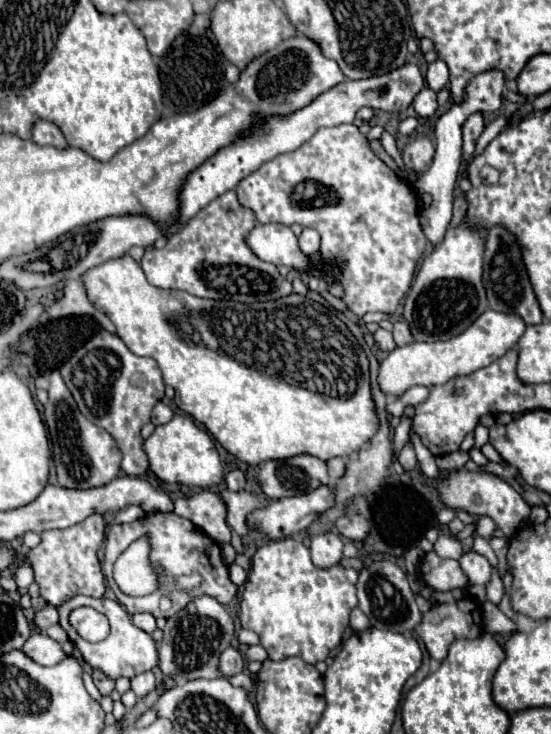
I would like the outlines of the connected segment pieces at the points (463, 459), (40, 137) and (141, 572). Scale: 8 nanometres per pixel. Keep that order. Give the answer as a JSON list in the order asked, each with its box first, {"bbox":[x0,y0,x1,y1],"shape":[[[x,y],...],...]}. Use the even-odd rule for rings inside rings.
[{"bbox":[436,452,468,472],"shape":[[[454,452],[454,454],[446,454],[446,456],[438,456],[436,458],[436,464],[438,468],[444,472],[444,470],[458,470],[462,468],[464,464],[468,462],[468,452]]]},{"bbox":[32,120,68,148],"shape":[[[36,120],[34,122],[34,126],[32,126],[32,140],[36,144],[42,144],[42,146],[46,146],[46,144],[52,144],[56,148],[66,148],[68,146],[66,140],[64,140],[62,130],[56,124],[48,122],[48,120]]]},{"bbox":[114,540,158,596],"shape":[[[148,540],[130,544],[114,564],[114,580],[128,596],[144,596],[158,588],[158,574],[148,564]]]}]

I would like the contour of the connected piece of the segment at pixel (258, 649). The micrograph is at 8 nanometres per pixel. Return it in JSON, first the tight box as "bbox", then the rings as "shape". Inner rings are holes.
{"bbox":[244,644,268,662],"shape":[[[256,644],[256,646],[248,646],[244,656],[246,656],[246,660],[260,660],[260,662],[264,662],[268,658],[268,652],[264,650],[262,644]]]}

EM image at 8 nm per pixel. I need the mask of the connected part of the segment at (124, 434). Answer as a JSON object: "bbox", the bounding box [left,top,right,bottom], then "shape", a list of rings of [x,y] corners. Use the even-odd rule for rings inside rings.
{"bbox":[60,328,164,476],"shape":[[[100,328],[94,338],[72,354],[72,358],[60,368],[60,374],[80,412],[116,440],[122,450],[122,470],[128,476],[144,476],[148,460],[142,450],[140,428],[150,422],[152,408],[164,398],[164,382],[156,360],[136,356],[118,334],[110,334],[106,328]]]}

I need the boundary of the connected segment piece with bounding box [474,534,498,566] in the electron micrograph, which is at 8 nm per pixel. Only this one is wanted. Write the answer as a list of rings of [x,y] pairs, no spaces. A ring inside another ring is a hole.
[[[474,534],[474,550],[476,550],[478,554],[486,556],[486,558],[490,560],[490,564],[492,564],[492,566],[496,566],[496,564],[498,564],[498,560],[496,560],[496,554],[494,554],[494,550],[490,548],[490,542],[488,542],[488,538],[482,538],[482,536]]]

